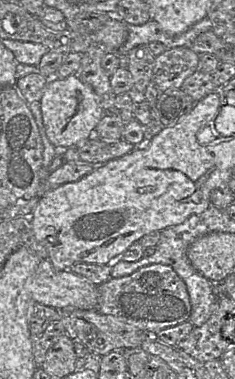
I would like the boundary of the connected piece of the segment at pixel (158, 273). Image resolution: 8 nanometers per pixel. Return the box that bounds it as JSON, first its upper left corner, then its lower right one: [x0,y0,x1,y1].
[97,264,191,334]

